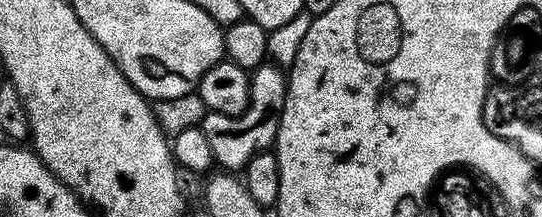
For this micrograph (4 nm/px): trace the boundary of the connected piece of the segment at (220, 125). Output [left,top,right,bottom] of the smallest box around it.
[200,61,288,173]

